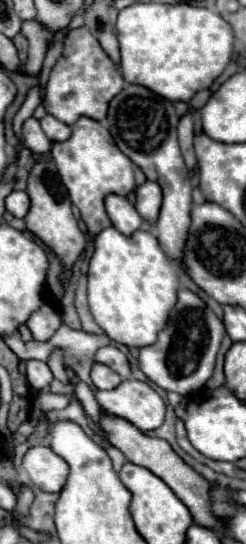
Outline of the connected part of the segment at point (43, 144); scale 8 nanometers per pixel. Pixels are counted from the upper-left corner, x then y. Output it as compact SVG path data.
M33 117L27 119L25 125L23 125L23 141L25 141L25 145L27 145L33 153L37 153L37 155L47 153L47 151L51 149L51 141L45 137L45 133L43 133L39 121L33 119Z

